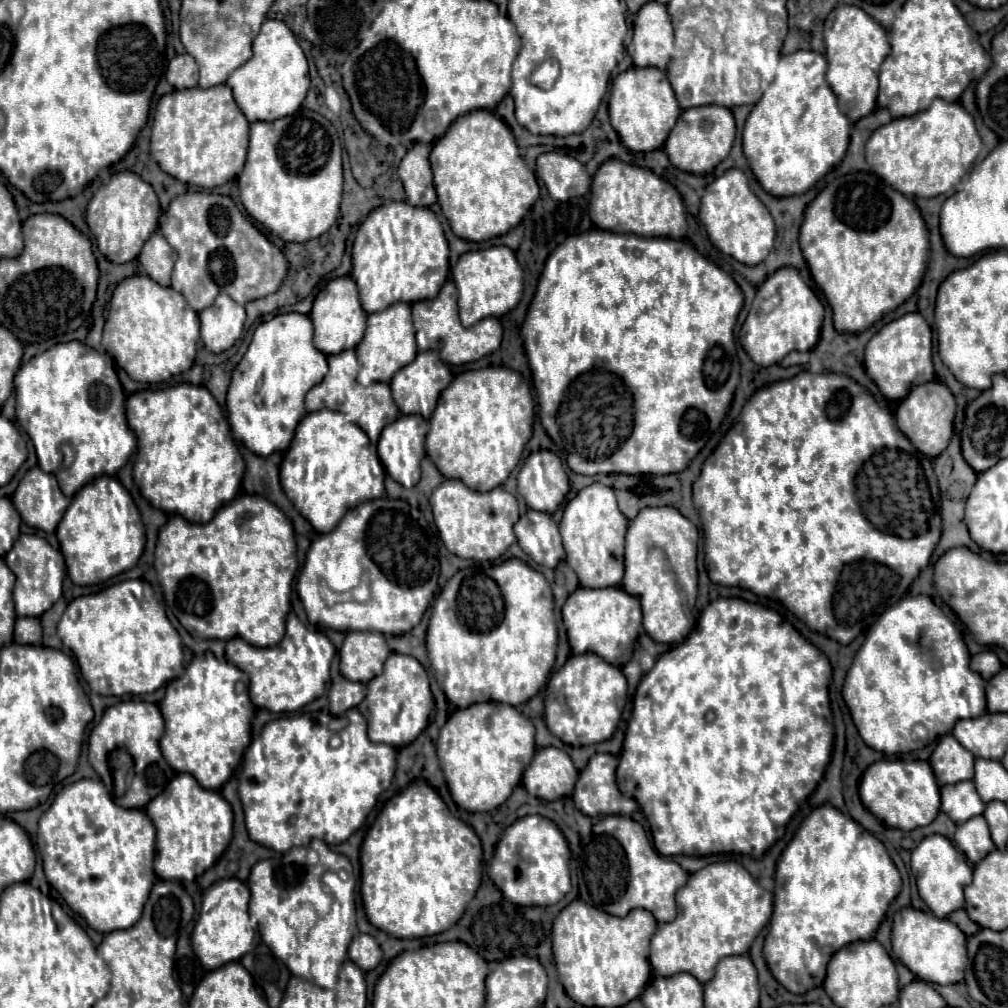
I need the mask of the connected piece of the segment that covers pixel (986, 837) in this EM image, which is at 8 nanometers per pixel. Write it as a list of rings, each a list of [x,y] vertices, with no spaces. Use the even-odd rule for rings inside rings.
[[[983,815],[971,817],[971,821],[965,821],[963,825],[957,825],[955,843],[967,855],[967,859],[971,863],[979,863],[995,847]]]

